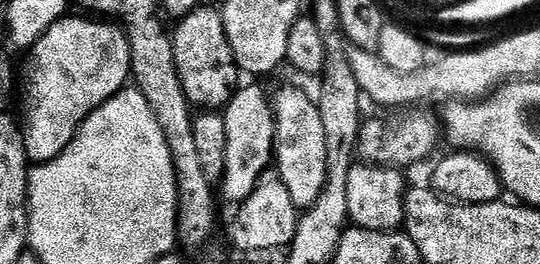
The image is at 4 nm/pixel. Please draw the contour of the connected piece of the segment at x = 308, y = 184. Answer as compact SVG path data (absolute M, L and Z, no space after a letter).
M284 87L271 96L272 114L276 116L274 167L278 177L290 189L290 198L297 209L307 209L318 201L326 182L326 133L322 129L319 106L304 91Z

